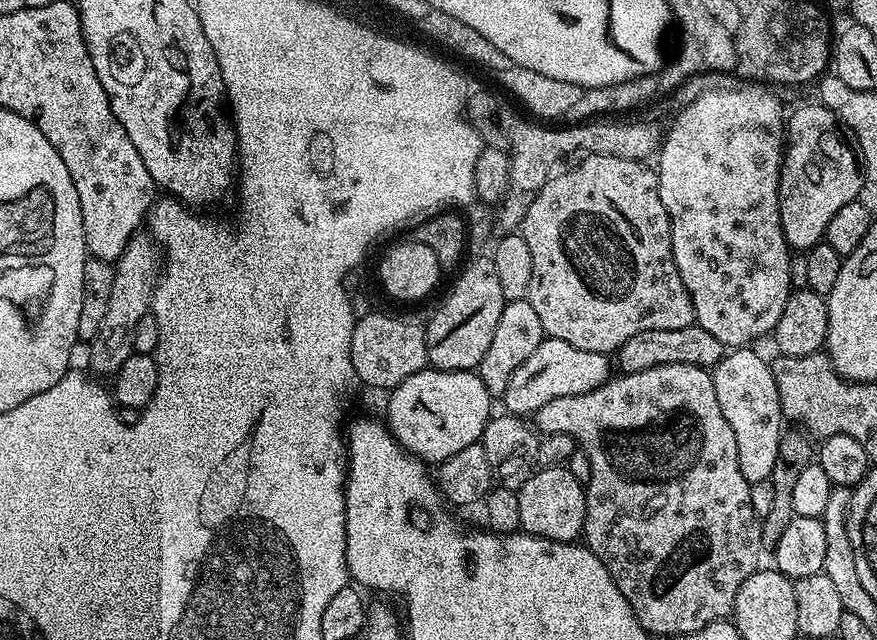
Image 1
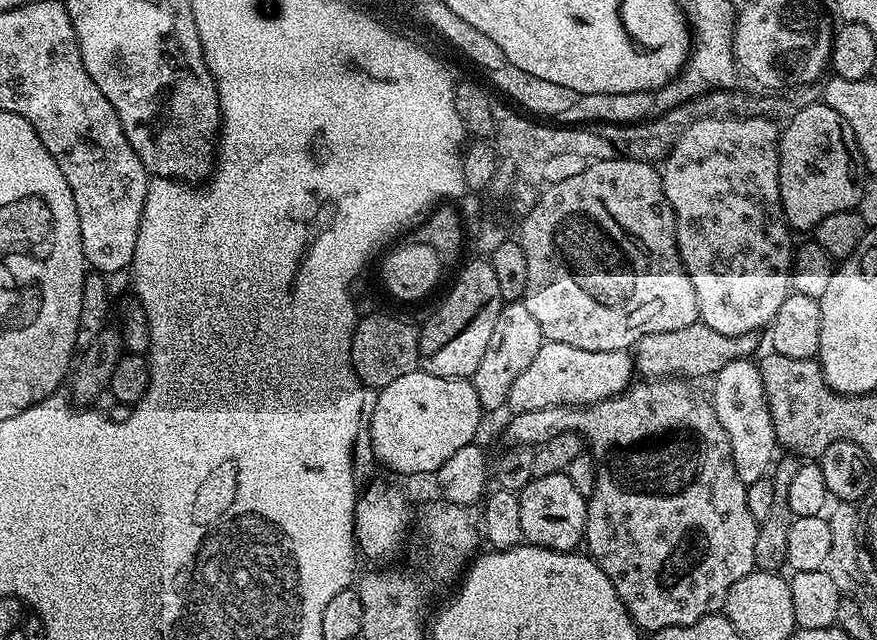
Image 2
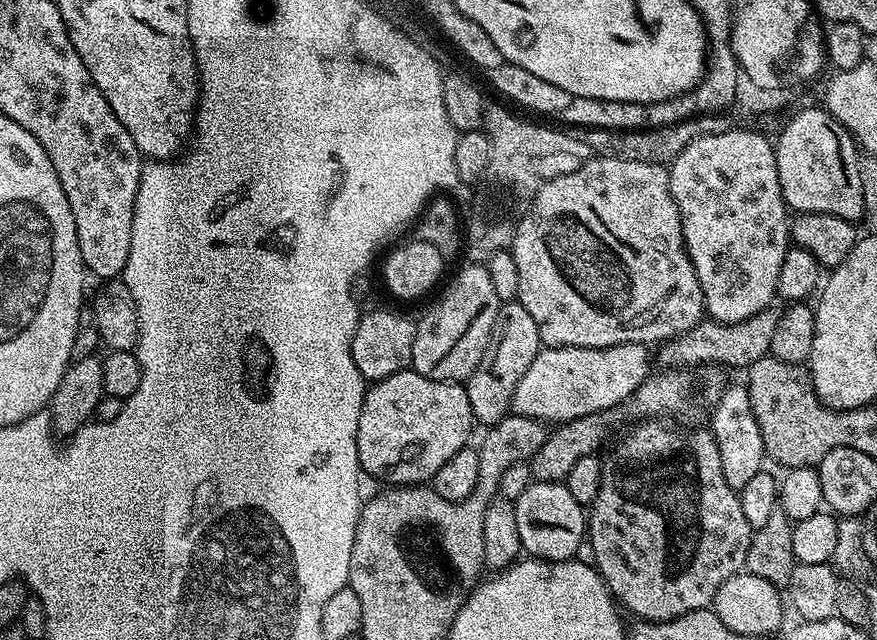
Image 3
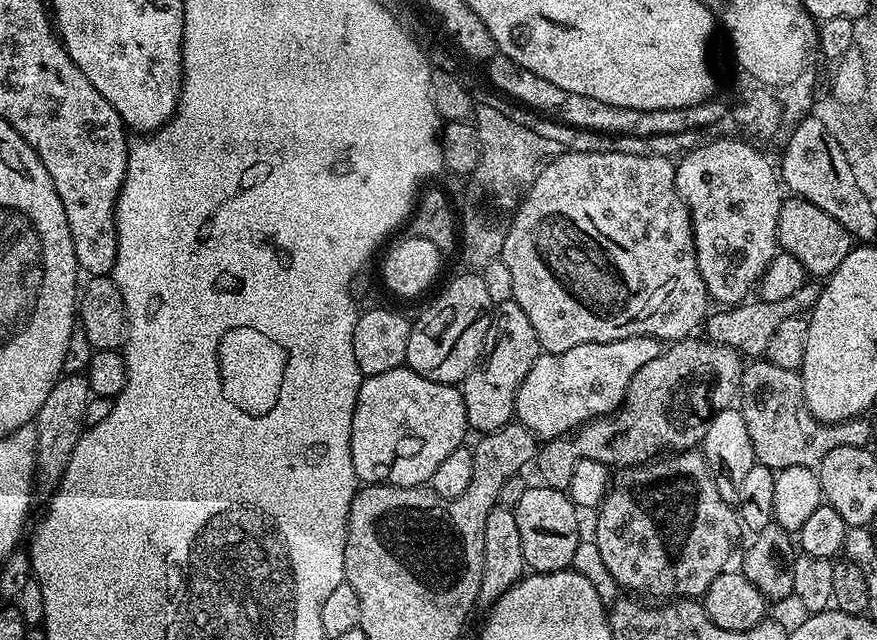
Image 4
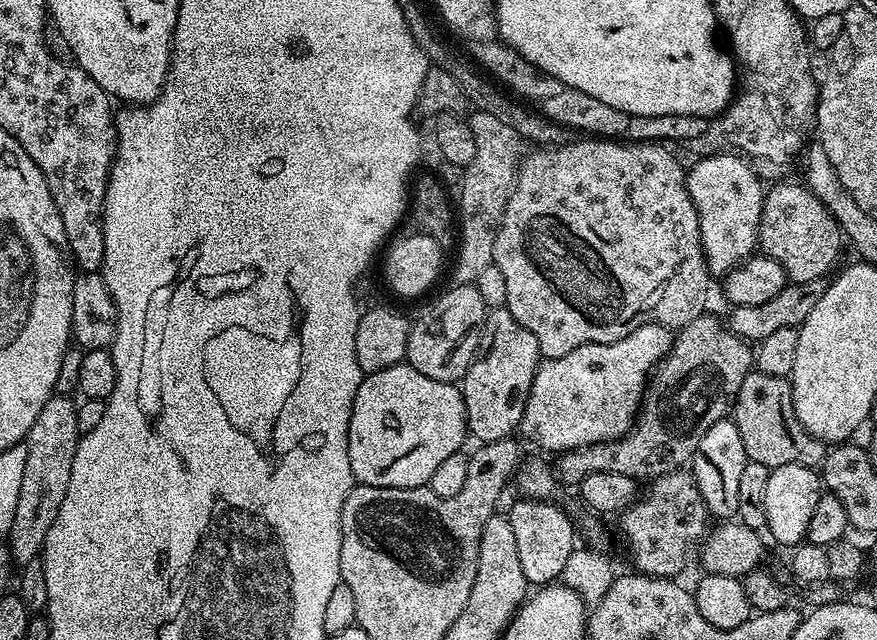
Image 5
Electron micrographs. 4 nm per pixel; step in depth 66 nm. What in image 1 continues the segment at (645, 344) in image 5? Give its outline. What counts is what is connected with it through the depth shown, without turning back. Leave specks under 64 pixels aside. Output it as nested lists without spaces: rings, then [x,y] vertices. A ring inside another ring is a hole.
[[[546,338],[538,346],[538,350],[534,350],[534,354],[530,354],[530,358],[526,358],[526,362],[518,366],[518,370],[514,370],[510,386],[506,386],[504,391],[502,403],[508,407],[505,409],[511,415],[524,418],[546,406],[550,398],[566,398],[593,392],[610,379],[608,360],[609,357],[603,352],[578,350],[578,346],[570,346],[570,342]]]

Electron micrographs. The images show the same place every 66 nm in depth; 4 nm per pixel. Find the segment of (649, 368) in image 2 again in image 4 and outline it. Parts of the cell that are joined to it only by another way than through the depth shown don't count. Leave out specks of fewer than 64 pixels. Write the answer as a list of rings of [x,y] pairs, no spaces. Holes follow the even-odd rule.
[[[806,282],[798,290],[794,290],[794,294],[790,294],[790,298],[782,298],[782,302],[766,302],[756,298],[751,302],[716,310],[720,312],[713,311],[706,320],[707,339],[714,344],[730,346],[734,351],[739,352],[741,357],[759,357],[766,350],[766,342],[770,342],[770,338],[774,334],[774,330],[778,330],[779,324],[791,316],[807,313],[816,304],[818,297],[820,297],[820,288],[816,286],[811,288],[811,283]]]

